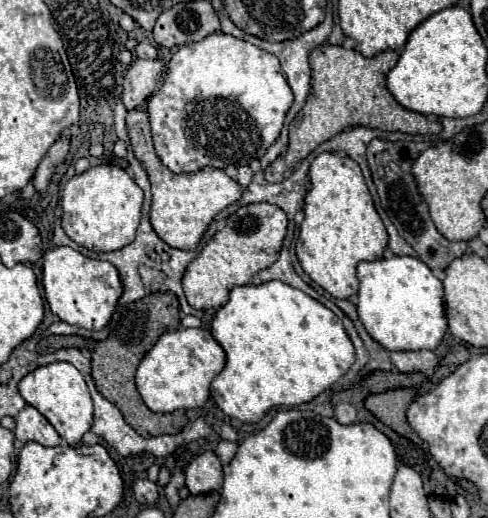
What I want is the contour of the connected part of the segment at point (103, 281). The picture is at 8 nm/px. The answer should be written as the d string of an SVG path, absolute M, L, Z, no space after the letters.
M54 248L44 254L42 284L50 310L60 320L86 330L102 330L110 322L122 296L120 272L114 264L88 258L72 248Z

